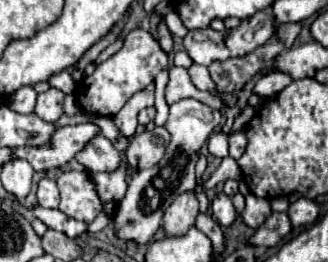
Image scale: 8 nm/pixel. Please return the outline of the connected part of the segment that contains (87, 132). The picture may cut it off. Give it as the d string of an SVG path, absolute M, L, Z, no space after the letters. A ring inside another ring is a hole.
M92 122L64 126L52 136L52 144L44 148L16 148L16 158L24 158L32 164L36 172L48 172L68 164L84 146L100 134L100 128Z

